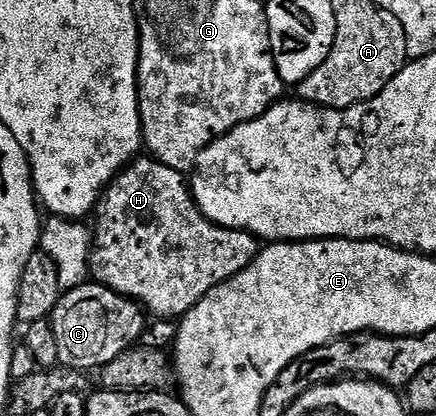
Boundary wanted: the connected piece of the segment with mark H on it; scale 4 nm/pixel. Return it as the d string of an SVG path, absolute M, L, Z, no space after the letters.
M135 158L114 176L93 212L90 275L117 295L126 295L142 304L151 316L181 317L217 283L223 283L237 271L243 271L257 257L260 243L246 231L229 231L204 218L194 204L187 176L183 172L159 159L142 158Z

